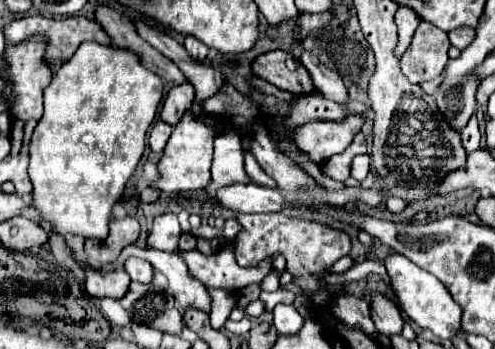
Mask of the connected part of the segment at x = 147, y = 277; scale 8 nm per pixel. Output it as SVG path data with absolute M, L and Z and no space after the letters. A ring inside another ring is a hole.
M128 258L126 264L124 264L128 276L136 282L142 282L142 284L150 284L152 282L152 276L154 276L154 270L152 270L152 264L146 262L146 260L140 260L140 258Z

